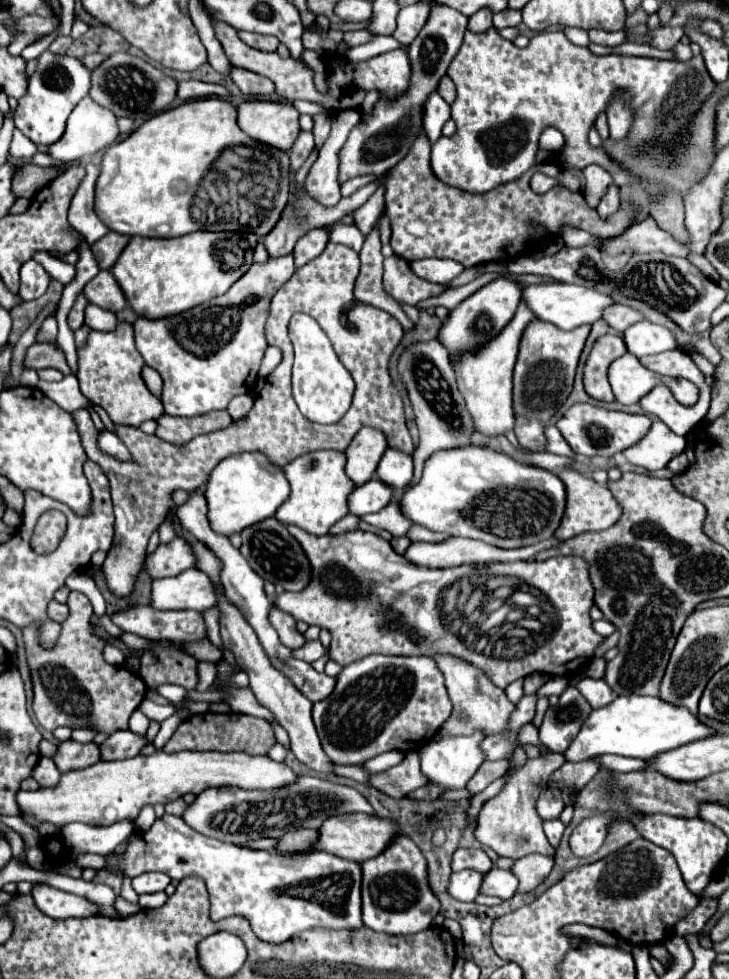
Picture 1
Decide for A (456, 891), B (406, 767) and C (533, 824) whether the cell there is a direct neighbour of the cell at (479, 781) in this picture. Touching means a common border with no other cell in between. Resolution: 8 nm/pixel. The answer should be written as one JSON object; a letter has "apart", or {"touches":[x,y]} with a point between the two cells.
{"A":"apart","B":"apart","C":{"touches":[507,765]}}

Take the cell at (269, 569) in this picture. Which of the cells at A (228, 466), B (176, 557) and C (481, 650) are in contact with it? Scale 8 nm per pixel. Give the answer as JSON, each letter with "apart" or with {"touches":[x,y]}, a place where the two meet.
{"A":{"touches":[256,523]},"B":"apart","C":{"touches":[305,557]}}

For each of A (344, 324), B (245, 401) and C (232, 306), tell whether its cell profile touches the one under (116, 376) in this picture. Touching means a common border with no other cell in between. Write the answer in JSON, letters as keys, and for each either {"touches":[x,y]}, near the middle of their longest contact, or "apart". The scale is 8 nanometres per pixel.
{"A":{"touches":[127,424]},"B":"apart","C":{"touches":[136,347]}}

